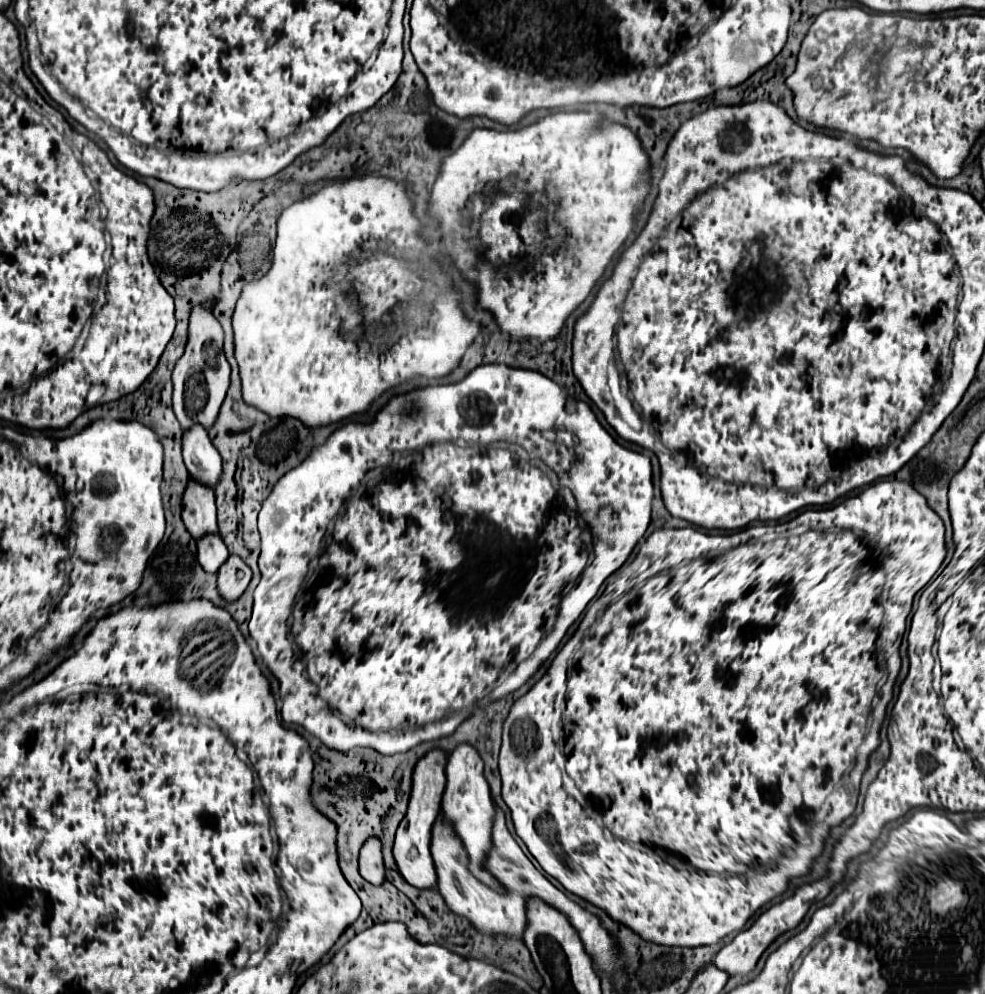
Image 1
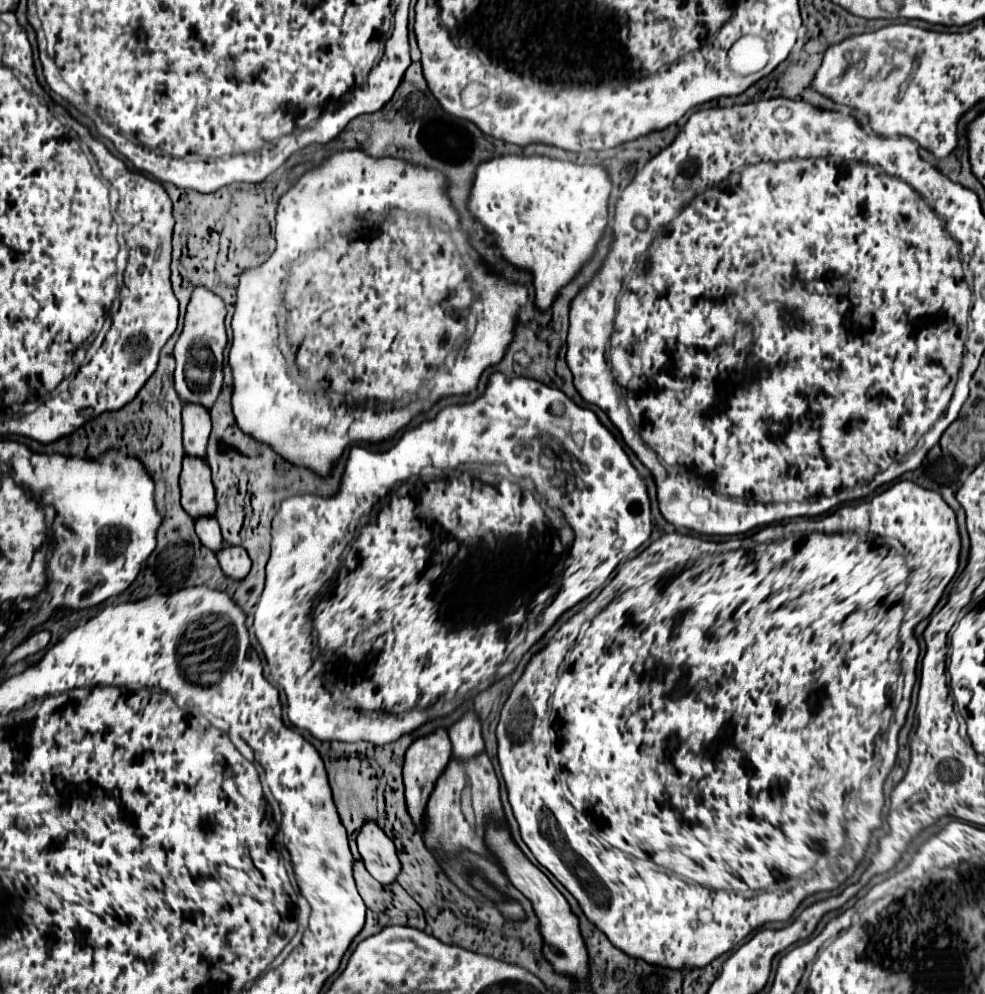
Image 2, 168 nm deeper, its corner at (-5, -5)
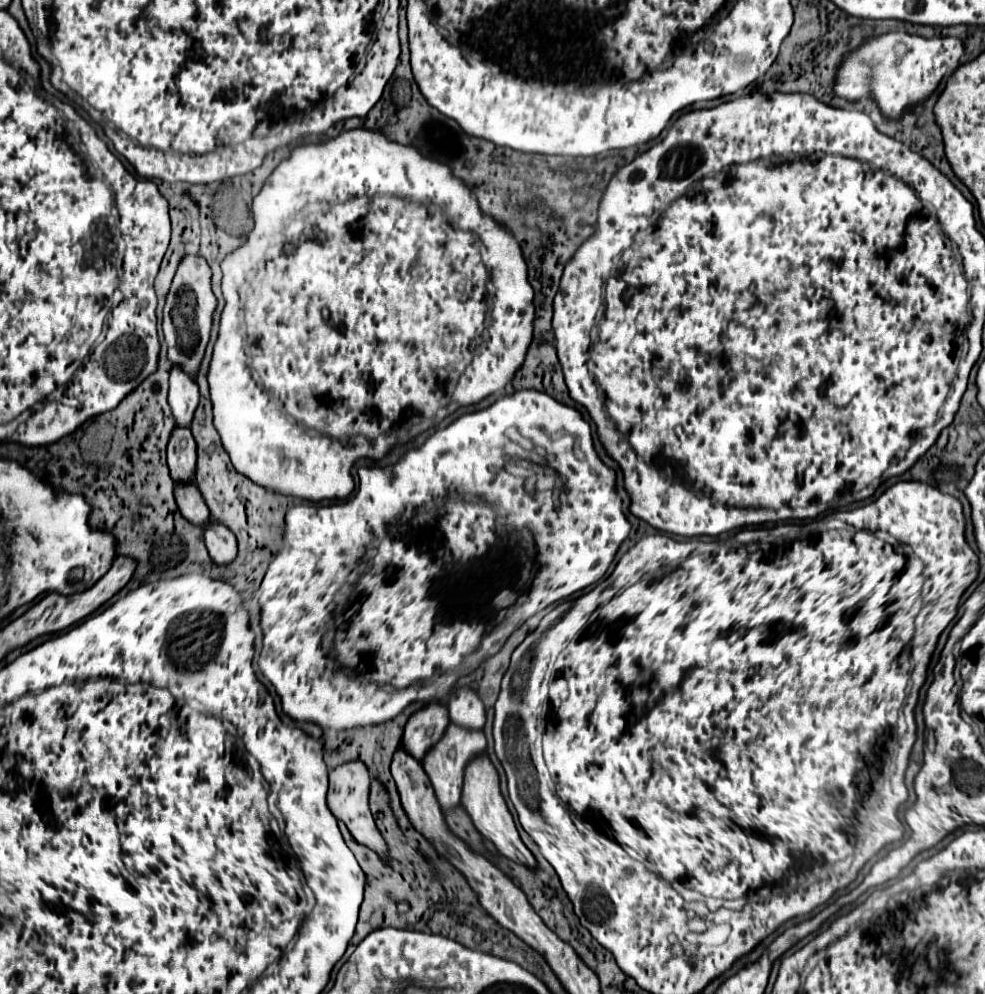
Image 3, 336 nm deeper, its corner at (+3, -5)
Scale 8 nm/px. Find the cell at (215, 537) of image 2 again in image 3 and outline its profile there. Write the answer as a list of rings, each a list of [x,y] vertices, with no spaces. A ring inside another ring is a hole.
[[[195,484],[175,486],[175,500],[183,518],[187,518],[191,524],[203,528],[209,522],[209,508]]]

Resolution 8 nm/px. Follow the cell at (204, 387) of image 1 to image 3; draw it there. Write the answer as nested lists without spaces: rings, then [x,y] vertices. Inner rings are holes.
[[[201,256],[183,258],[167,294],[167,304],[163,310],[163,334],[167,342],[167,358],[173,366],[179,366],[193,380],[197,378],[201,360],[205,356],[215,308],[217,298],[211,292],[211,270],[207,262]]]

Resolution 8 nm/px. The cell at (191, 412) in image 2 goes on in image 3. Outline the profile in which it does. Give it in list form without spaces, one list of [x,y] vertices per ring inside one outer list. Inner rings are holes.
[[[173,368],[169,378],[169,406],[173,412],[175,424],[189,428],[193,422],[197,404],[199,404],[197,384],[181,368]]]

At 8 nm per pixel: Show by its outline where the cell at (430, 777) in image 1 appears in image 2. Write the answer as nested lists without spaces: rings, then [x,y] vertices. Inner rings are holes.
[[[437,728],[435,732],[423,736],[423,738],[417,738],[405,752],[405,764],[403,764],[403,778],[405,778],[405,798],[407,798],[407,808],[409,808],[409,814],[411,818],[419,824],[421,822],[421,816],[425,812],[425,806],[427,806],[427,798],[439,778],[439,774],[447,768],[449,760],[451,760],[451,740],[449,740],[449,734],[445,728]]]

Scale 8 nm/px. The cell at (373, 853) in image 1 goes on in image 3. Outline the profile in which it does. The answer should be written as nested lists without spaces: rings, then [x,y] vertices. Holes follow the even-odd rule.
[[[347,762],[339,768],[335,768],[333,772],[329,772],[329,796],[327,796],[329,810],[347,824],[349,832],[353,834],[353,838],[359,844],[367,846],[369,850],[375,850],[375,854],[379,854],[379,858],[387,858],[387,844],[375,826],[367,796],[369,796],[369,772],[363,762]]]

